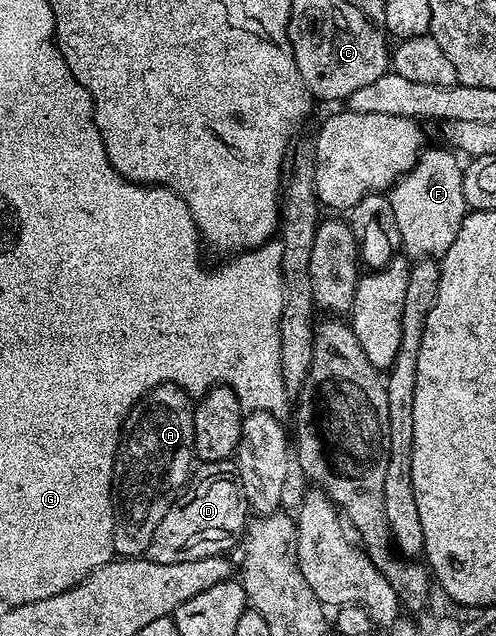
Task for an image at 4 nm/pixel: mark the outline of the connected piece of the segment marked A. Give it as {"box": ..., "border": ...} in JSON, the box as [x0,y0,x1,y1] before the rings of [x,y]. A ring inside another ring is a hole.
{"box":[111,383,195,557],"border":[[[159,383],[129,409],[123,419],[111,486],[115,500],[113,549],[119,557],[146,556],[153,529],[171,508],[193,474],[195,409],[192,396],[175,383]]]}

